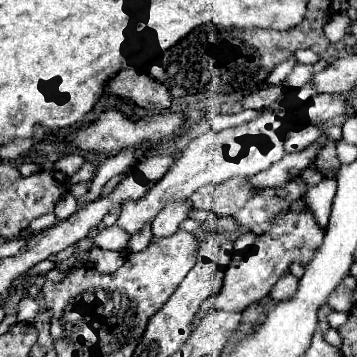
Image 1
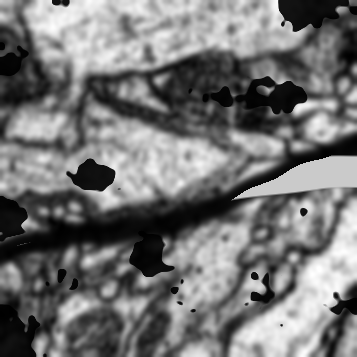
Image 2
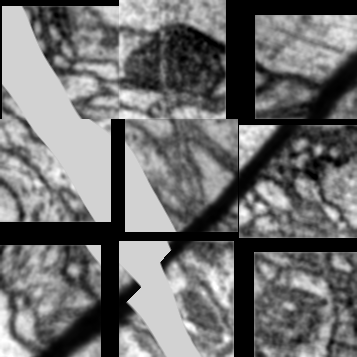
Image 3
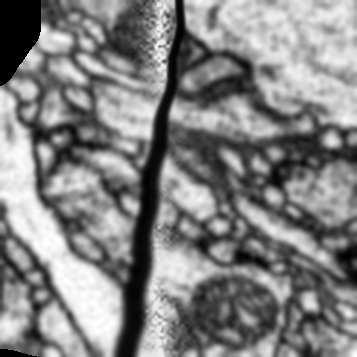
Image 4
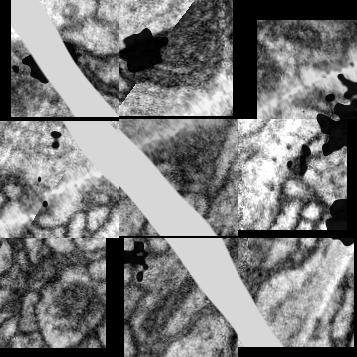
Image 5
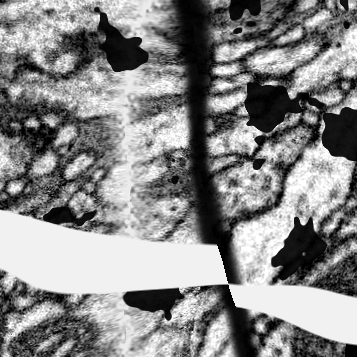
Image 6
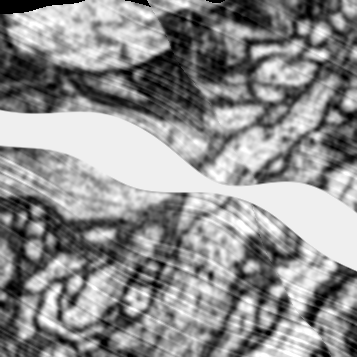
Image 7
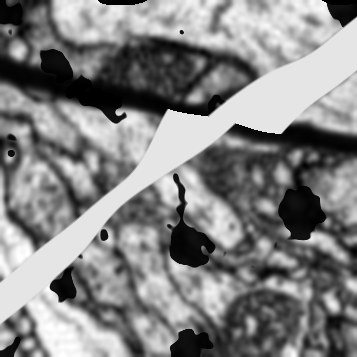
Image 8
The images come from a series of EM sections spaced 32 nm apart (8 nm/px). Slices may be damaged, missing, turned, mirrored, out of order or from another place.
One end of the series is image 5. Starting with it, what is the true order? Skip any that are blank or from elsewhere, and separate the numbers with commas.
5, 7, 2, 3, 6, 8, 4, 1

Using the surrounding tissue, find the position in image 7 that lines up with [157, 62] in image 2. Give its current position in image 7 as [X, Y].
[135, 61]

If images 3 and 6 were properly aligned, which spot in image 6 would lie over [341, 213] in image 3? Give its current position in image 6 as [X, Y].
[5, 184]

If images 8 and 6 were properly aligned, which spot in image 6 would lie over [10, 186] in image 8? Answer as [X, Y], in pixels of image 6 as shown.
[276, 187]

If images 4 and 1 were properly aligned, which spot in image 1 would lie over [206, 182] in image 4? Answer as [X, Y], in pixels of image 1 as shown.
[129, 195]

